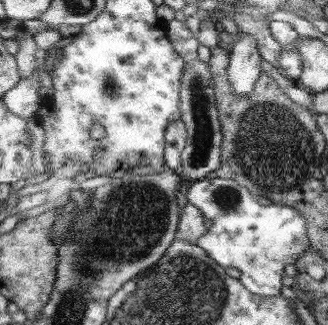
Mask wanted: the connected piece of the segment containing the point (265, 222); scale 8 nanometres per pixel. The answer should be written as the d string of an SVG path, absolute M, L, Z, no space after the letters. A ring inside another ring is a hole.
M214 178L210 180L200 180L192 184L187 195L178 192L178 206L180 206L180 217L187 203L198 207L206 218L213 221L212 225L206 230L206 234L194 242L197 246L203 247L208 256L224 268L236 268L242 276L239 279L244 283L248 290L253 294L273 297L282 292L283 280L286 274L286 266L296 265L300 257L306 254L308 249L312 249L311 236L307 218L296 208L286 205L270 203L269 205L260 204L256 200L256 195L252 194L247 187L242 186L236 180L226 178Z

